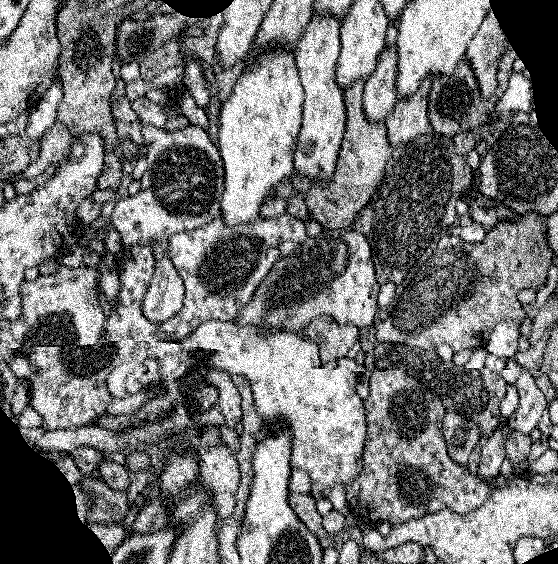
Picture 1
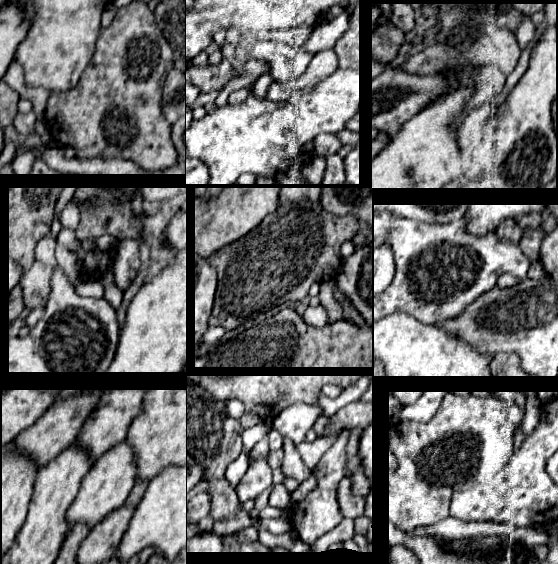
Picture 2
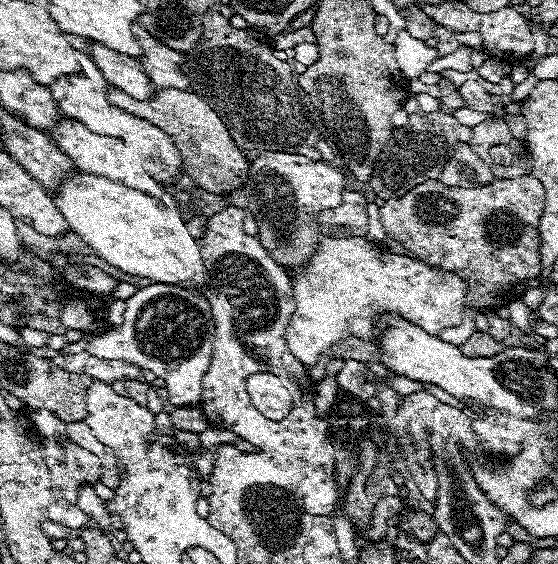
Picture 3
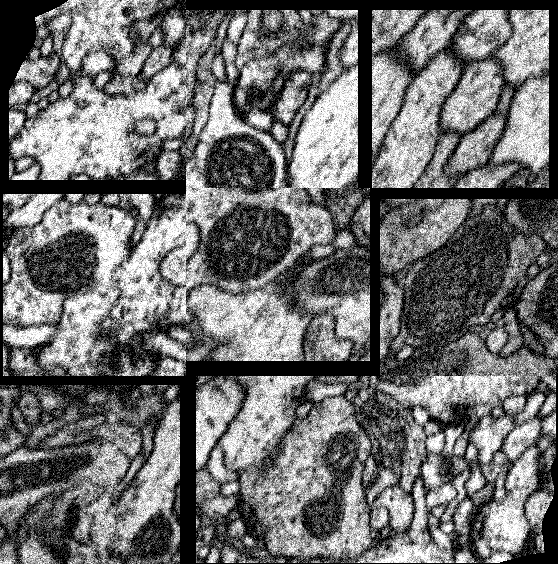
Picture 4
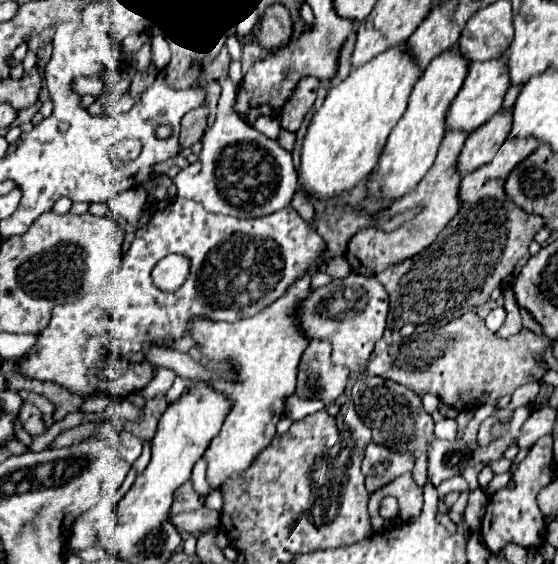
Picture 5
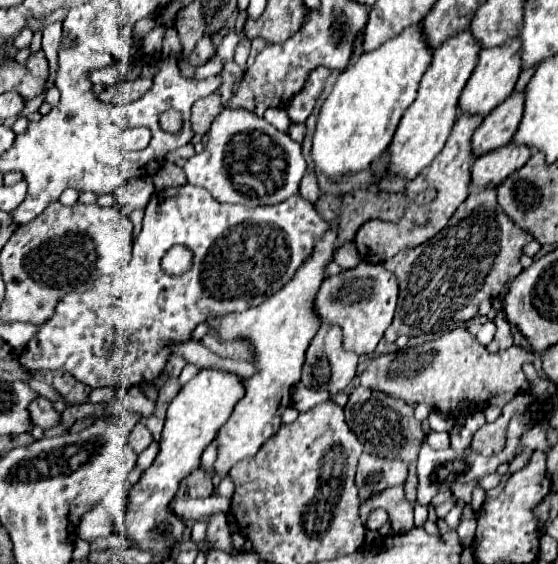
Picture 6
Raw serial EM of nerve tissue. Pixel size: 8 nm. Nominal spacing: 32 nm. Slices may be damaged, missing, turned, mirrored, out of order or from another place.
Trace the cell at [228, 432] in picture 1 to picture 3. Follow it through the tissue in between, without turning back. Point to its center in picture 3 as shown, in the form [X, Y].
[403, 384]

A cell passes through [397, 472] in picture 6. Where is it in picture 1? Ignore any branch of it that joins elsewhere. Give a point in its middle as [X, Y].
[462, 434]

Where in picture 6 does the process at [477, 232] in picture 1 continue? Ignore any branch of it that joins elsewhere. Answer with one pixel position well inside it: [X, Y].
[487, 332]

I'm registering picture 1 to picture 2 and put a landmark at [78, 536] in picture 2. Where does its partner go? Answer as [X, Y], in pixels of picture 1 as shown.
[359, 88]

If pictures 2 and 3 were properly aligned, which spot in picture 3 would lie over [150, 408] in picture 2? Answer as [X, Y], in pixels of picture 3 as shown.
[18, 66]

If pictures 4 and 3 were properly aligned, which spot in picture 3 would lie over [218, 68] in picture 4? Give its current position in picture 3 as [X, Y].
[68, 352]

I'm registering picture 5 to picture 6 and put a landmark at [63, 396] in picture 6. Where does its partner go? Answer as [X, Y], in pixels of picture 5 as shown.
[55, 408]

